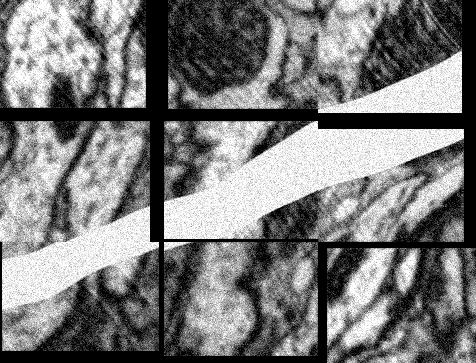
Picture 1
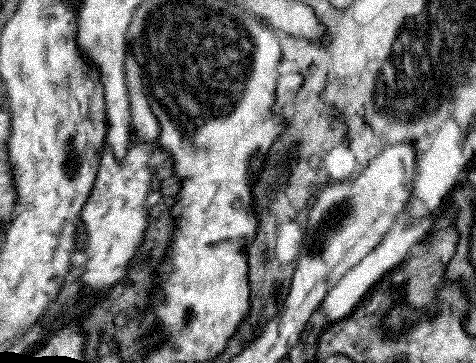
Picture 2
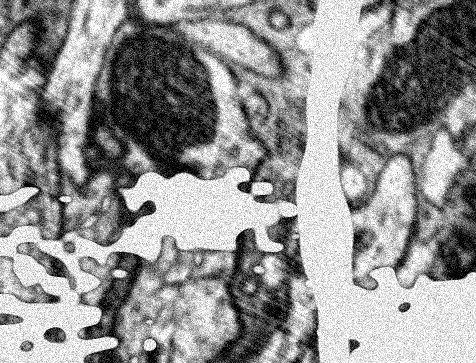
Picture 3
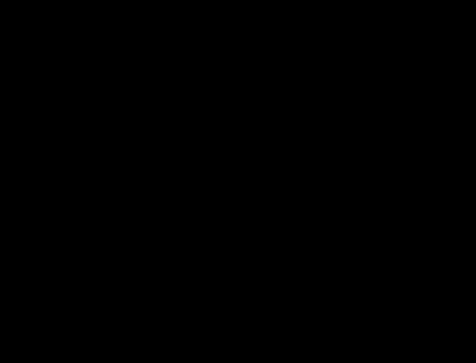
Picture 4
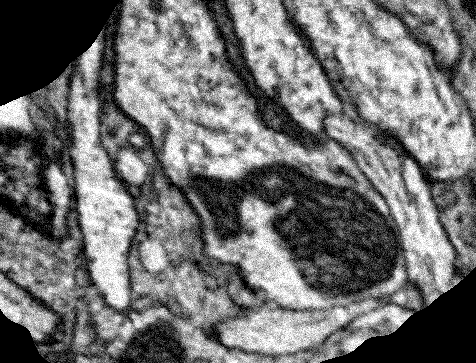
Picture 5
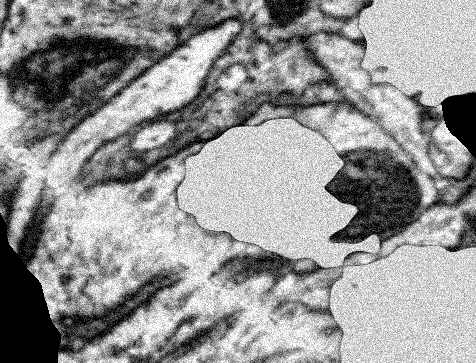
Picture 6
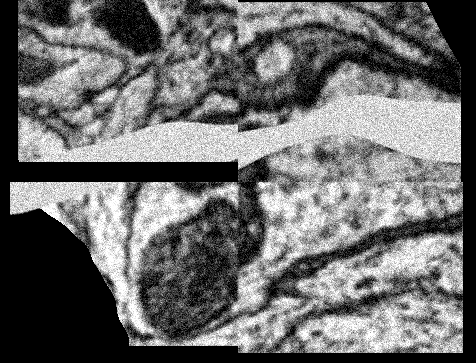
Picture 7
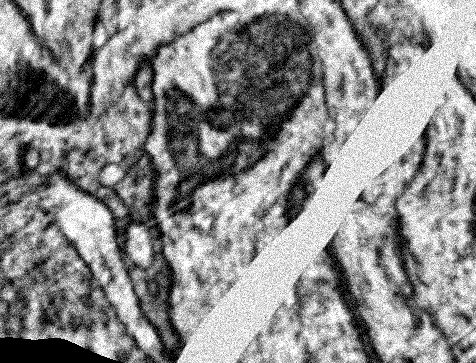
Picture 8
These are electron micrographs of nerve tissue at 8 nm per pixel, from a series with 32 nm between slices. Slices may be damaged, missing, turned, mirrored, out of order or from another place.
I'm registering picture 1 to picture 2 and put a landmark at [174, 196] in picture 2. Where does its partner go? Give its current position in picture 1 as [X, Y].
[179, 167]

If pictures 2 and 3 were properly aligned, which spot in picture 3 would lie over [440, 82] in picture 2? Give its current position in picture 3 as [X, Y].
[430, 97]

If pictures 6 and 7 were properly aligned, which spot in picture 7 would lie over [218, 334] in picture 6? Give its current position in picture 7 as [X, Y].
[355, 311]

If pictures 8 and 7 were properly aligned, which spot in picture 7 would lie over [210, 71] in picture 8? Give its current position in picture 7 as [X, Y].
[174, 225]

